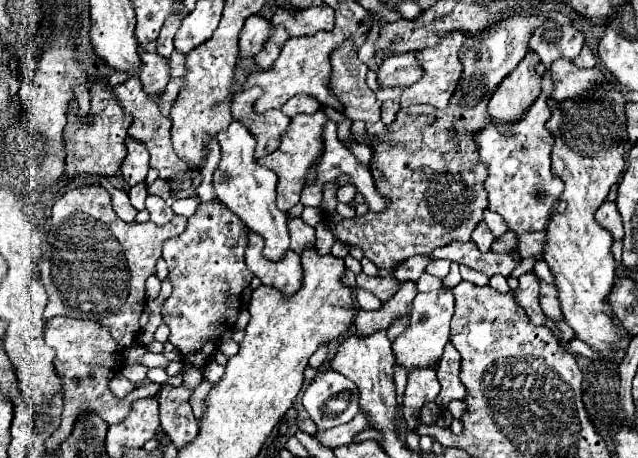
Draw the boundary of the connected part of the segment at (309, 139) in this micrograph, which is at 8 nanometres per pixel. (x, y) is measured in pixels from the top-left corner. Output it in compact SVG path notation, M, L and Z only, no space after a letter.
M320 107L314 115L296 115L292 117L288 129L280 135L280 145L274 153L260 159L258 165L274 171L278 175L278 187L276 187L276 207L280 211L288 211L300 201L300 193L304 189L304 175L308 167L316 161L316 157L322 153L322 125L328 121L324 115L324 107Z

